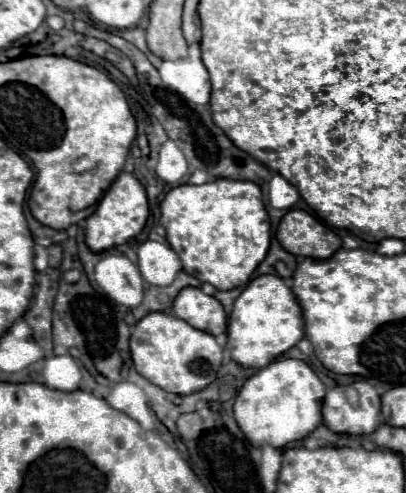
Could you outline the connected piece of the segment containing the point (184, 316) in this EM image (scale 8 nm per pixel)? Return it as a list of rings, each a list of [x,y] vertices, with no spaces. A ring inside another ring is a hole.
[[[184,287],[174,299],[172,311],[178,319],[186,321],[194,329],[208,331],[214,337],[226,333],[226,313],[220,301],[202,293],[202,289]]]

